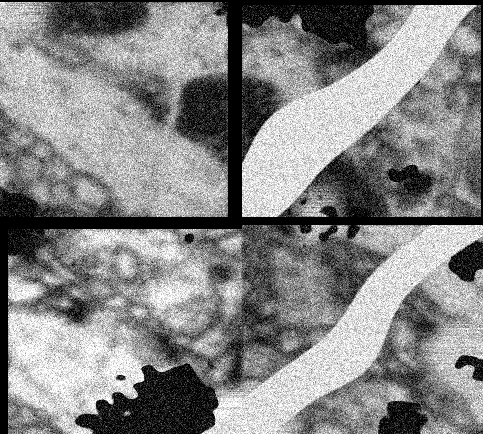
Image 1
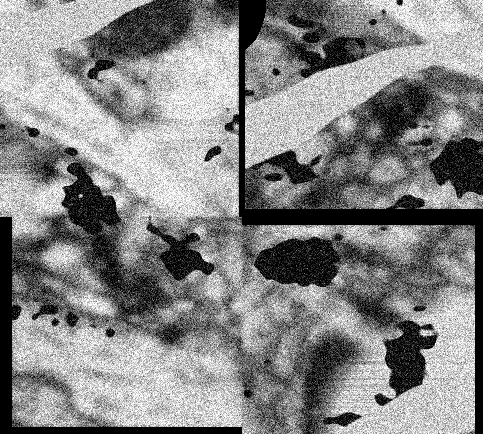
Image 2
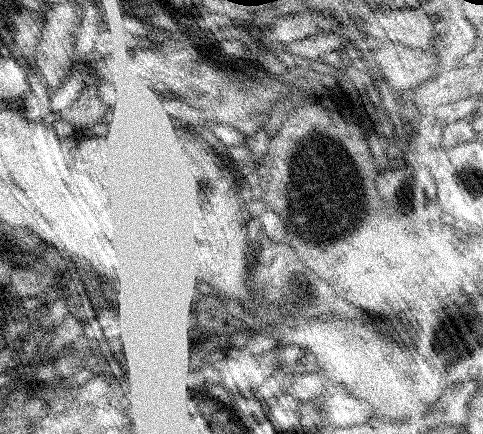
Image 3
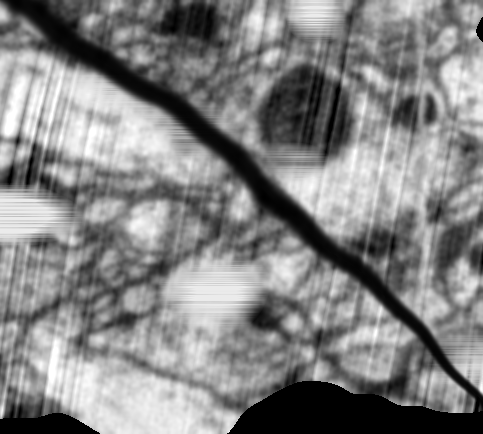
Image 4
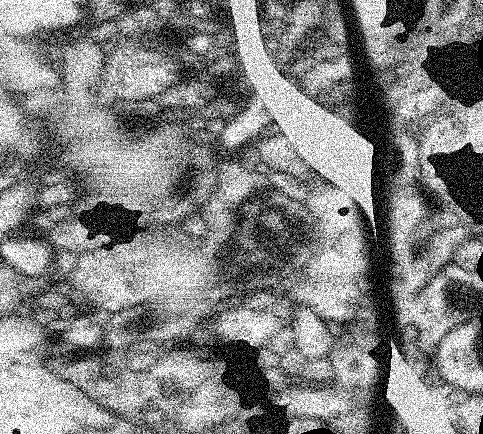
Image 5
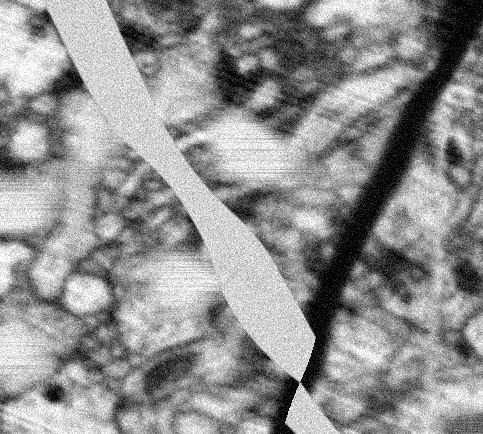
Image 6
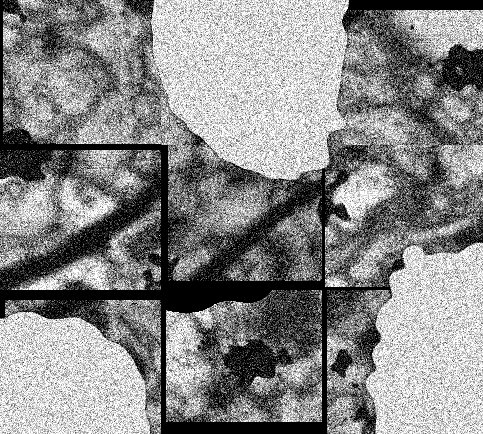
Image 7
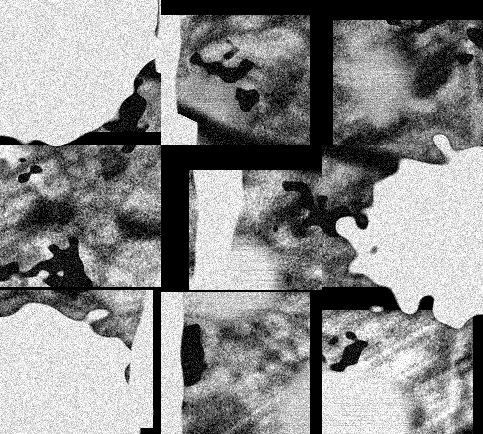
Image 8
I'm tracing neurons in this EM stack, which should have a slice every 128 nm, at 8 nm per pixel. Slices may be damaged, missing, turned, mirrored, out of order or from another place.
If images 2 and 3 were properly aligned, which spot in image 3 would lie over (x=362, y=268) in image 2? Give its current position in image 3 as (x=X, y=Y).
(x=328, y=59)

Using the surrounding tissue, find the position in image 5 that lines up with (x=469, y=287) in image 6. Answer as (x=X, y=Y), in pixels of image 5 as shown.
(x=446, y=285)

